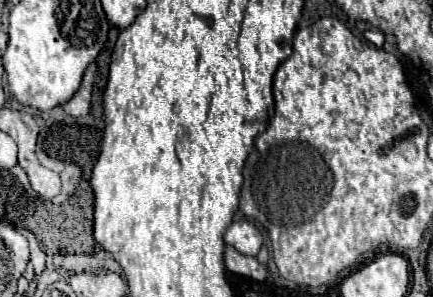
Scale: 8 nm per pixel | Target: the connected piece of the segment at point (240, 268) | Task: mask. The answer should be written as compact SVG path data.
M226 247L224 251L224 265L230 273L234 275L242 275L242 277L250 277L254 281L264 281L266 279L266 269L258 265L256 257L246 257L242 253L238 253L234 247Z

